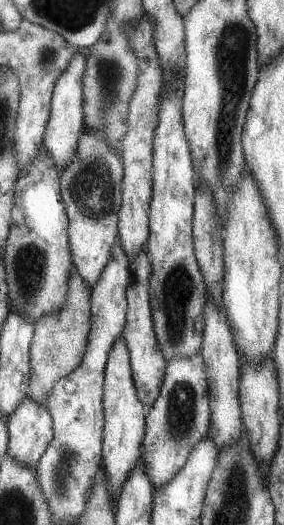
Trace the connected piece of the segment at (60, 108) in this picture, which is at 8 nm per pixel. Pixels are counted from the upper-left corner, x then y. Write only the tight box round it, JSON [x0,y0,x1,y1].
[41,54,85,171]

